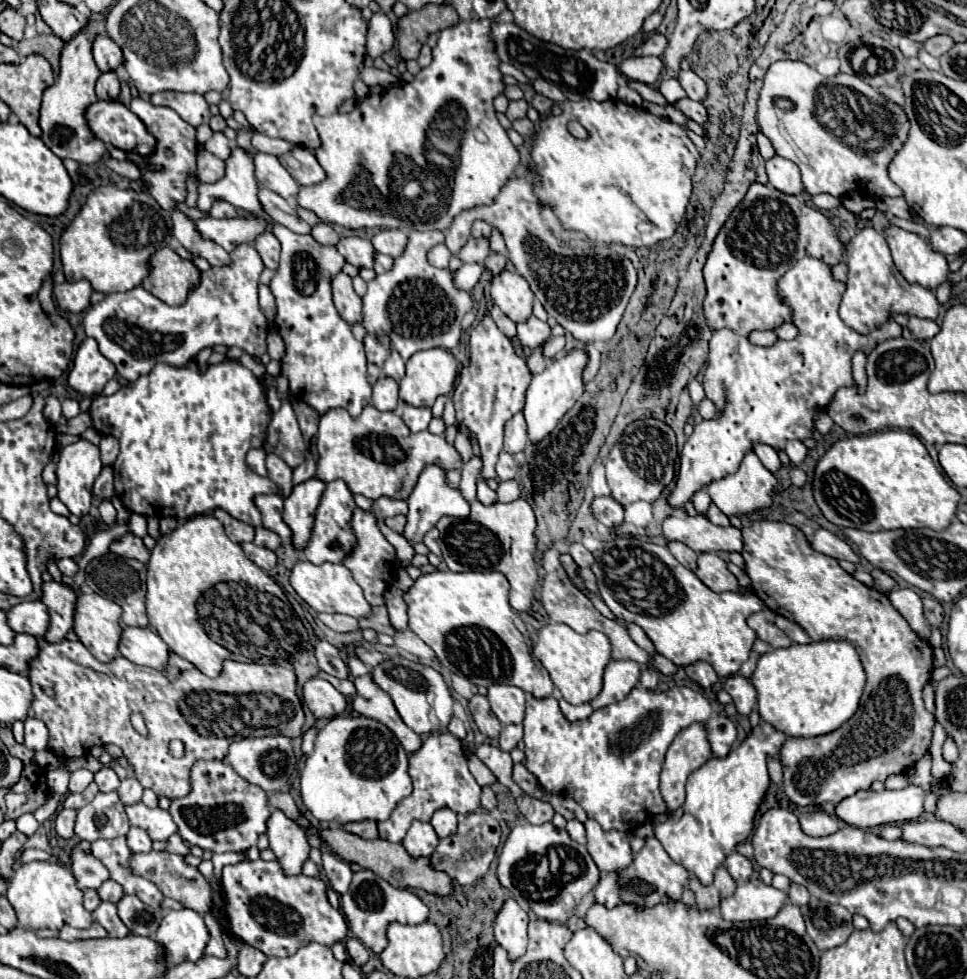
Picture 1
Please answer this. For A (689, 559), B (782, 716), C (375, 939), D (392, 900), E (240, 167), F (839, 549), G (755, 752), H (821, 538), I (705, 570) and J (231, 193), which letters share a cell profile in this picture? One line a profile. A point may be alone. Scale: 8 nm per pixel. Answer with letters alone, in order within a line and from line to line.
A
B
C D
E J
F H
G
I

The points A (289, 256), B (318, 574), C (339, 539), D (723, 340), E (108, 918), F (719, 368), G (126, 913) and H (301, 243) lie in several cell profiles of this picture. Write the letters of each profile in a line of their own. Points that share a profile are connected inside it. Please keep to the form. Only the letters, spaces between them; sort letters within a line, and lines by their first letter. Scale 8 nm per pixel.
A H
B
C
D F
E
G

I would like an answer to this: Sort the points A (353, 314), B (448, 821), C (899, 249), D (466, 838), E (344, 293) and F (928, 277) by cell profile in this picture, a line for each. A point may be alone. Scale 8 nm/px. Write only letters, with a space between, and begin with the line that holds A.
A E
B
C F
D

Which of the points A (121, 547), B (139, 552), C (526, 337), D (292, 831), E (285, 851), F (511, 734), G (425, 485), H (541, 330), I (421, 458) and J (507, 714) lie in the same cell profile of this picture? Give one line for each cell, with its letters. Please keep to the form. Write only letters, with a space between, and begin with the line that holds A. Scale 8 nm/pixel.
A B
C H
D E
F
G
I
J

